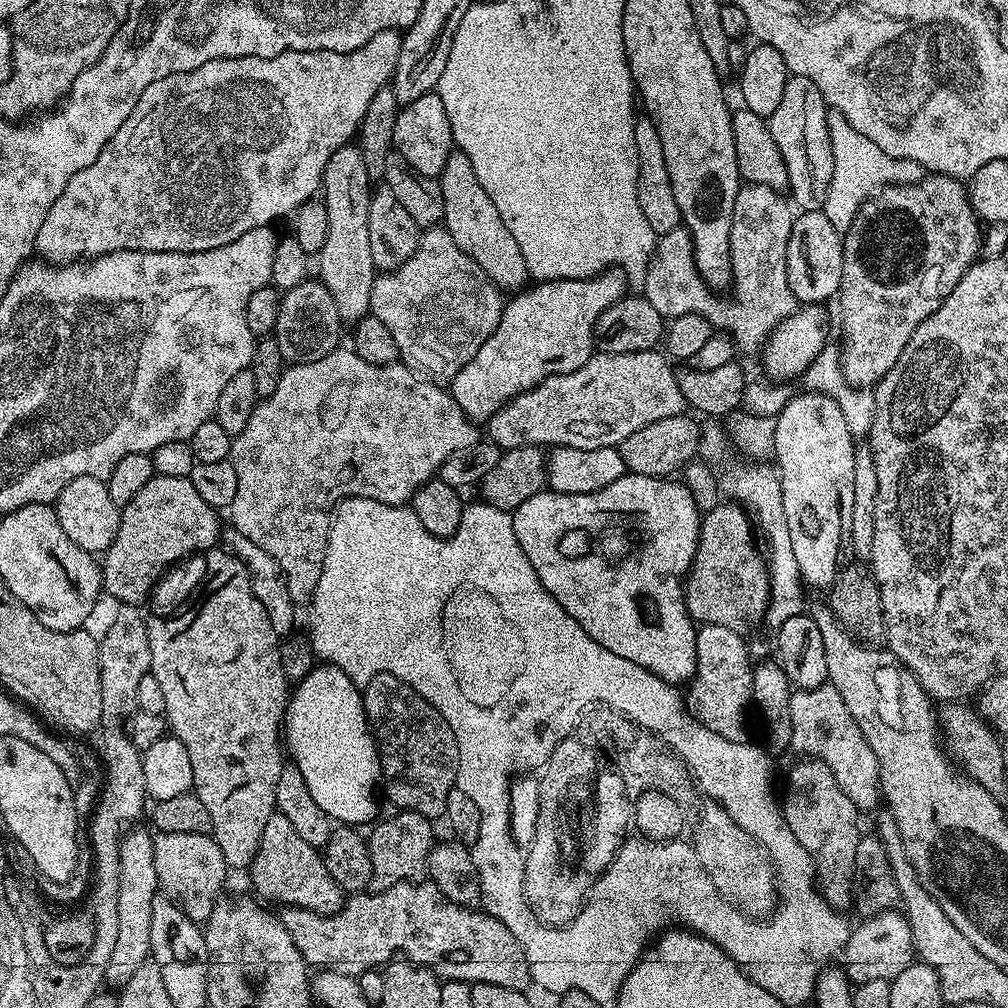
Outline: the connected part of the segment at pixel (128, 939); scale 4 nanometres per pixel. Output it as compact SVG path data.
M133 827L125 832L120 843L120 877L118 878L118 942L110 954L110 966L106 966L105 981L113 989L123 988L131 976L152 955L150 946L150 914L158 896L158 885L154 874L153 833L147 827Z

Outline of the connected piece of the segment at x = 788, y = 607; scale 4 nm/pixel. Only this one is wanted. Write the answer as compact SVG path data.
M706 418L700 423L700 434L699 434L699 450L697 455L701 458L702 462L710 462L706 468L709 477L712 480L720 480L722 488L733 494L733 501L745 504L745 507L751 512L754 517L755 523L759 528L759 531L763 534L766 533L768 540L769 552L766 552L768 557L769 565L769 580L771 582L771 597L768 600L767 614L765 616L765 625L769 625L772 630L780 628L783 622L786 622L789 618L798 617L805 613L806 608L804 604L806 602L804 598L804 591L806 591L803 583L803 577L798 570L798 562L795 561L794 546L791 545L789 520L786 518L785 506L782 503L782 492L779 473L775 470L773 465L766 462L751 462L744 459L735 449L730 442L724 425L721 421Z

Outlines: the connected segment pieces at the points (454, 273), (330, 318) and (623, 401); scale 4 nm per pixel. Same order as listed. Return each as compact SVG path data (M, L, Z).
M437 226L421 231L414 254L406 258L402 266L377 275L370 290L370 312L389 328L404 367L433 382L451 382L458 370L462 370L462 366L478 354L482 342L486 342L486 338L490 338L500 324L500 315L504 313L505 306L500 296L501 289L488 279L482 266L478 266L470 254L460 249L458 242L450 238L443 226Z
M303 280L281 295L274 339L278 342L282 358L289 365L318 362L318 358L326 358L326 354L341 347L340 327L342 321L338 306L334 306L334 298L330 298L330 290L326 290L323 280Z
M660 350L641 352L597 351L578 370L570 374L558 374L546 378L538 386L518 394L509 404L502 406L486 421L486 436L501 450L535 444L537 446L574 446L594 450L614 448L620 445L634 430L650 426L650 422L662 422L662 418L685 415L686 405L678 386L677 369L672 369L669 357Z

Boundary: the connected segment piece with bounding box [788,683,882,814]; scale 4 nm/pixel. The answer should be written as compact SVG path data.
M833 684L793 691L788 713L792 735L791 751L804 752L800 754L826 762L834 778L838 778L842 794L846 794L846 798L850 798L850 802L854 802L861 813L868 814L876 803L881 803L878 758L874 750L870 750L870 742L866 742L862 730L858 730L858 722L854 722L850 710L846 710L846 702L842 702L842 694L838 694Z

